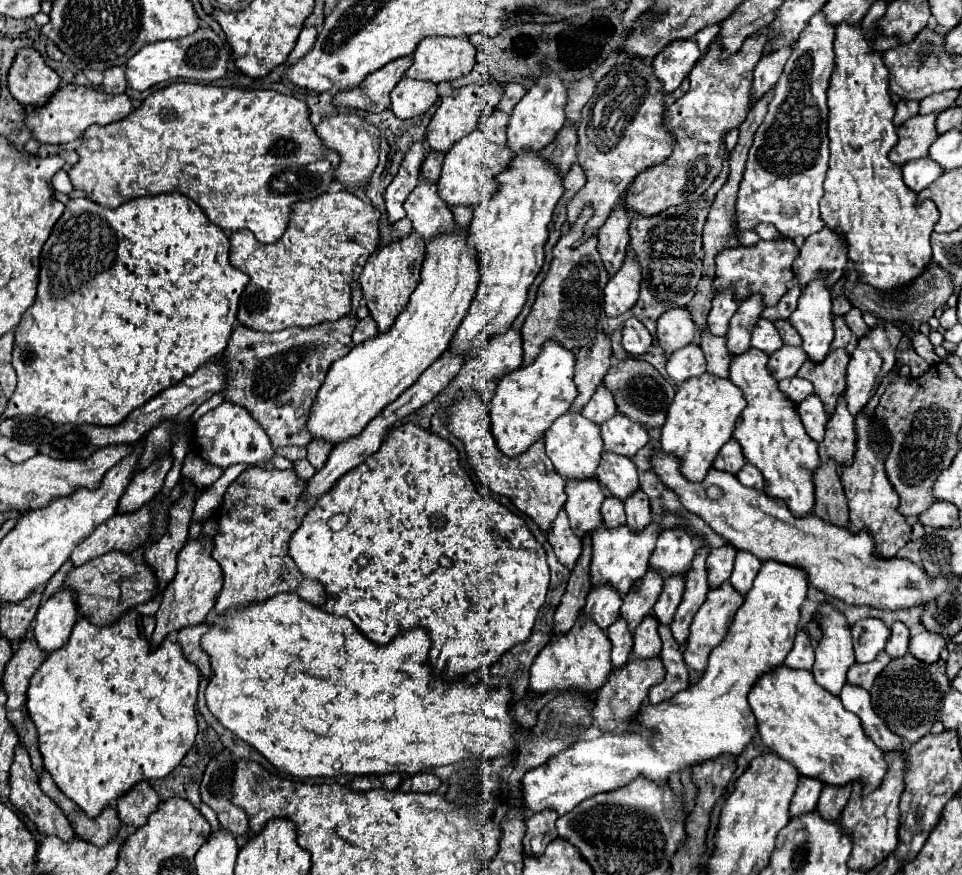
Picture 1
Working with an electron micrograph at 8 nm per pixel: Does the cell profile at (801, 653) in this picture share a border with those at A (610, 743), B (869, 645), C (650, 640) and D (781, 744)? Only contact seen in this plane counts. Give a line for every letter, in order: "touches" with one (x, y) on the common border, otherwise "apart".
A: touches (792, 645)
B: apart
C: apart
D: touches (796, 668)

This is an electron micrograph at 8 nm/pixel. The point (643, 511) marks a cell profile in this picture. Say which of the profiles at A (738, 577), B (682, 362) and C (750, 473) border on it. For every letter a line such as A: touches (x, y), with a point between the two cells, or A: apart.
A: apart
B: apart
C: apart

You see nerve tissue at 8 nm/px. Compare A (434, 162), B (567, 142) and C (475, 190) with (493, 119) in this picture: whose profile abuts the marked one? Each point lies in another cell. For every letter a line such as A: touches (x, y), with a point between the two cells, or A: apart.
A: apart
B: apart
C: touches (491, 141)

